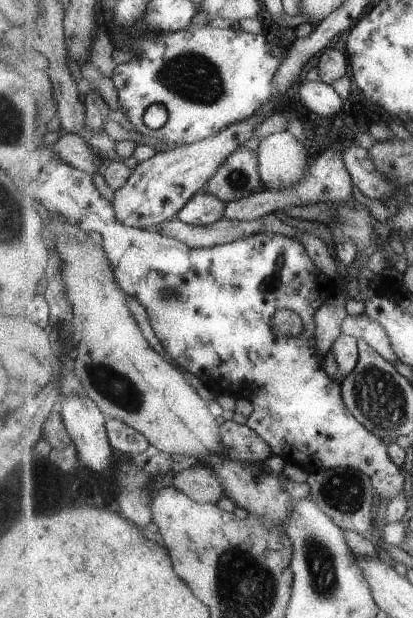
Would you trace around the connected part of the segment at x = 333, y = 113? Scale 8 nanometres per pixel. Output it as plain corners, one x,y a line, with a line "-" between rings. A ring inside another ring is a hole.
322,80
303,81
300,85
299,99
303,107
320,117
334,119
344,113
342,97
334,91
334,87

